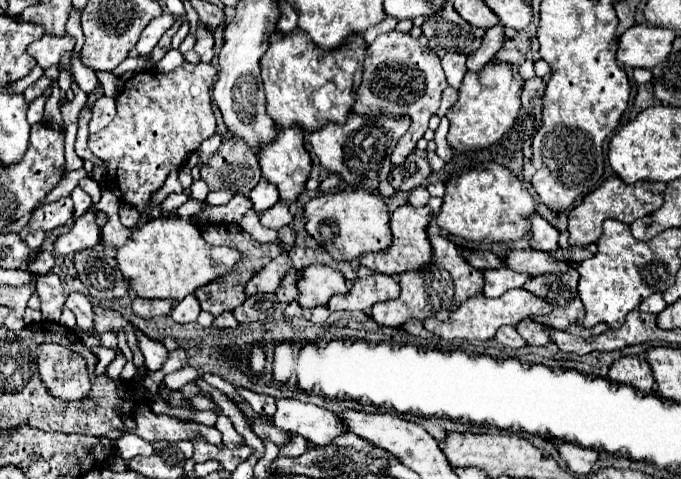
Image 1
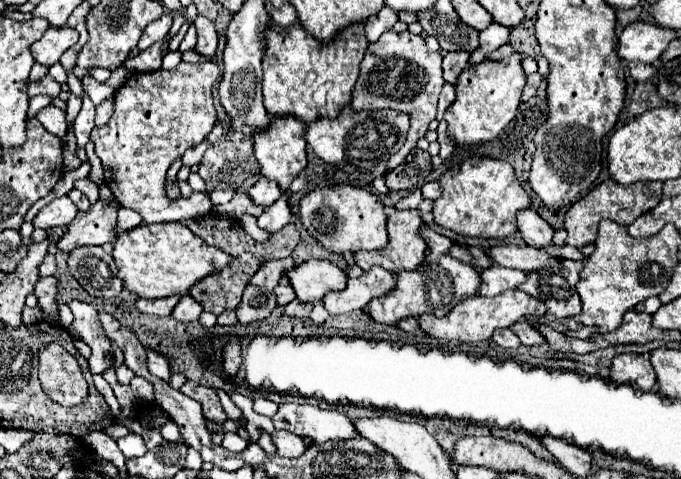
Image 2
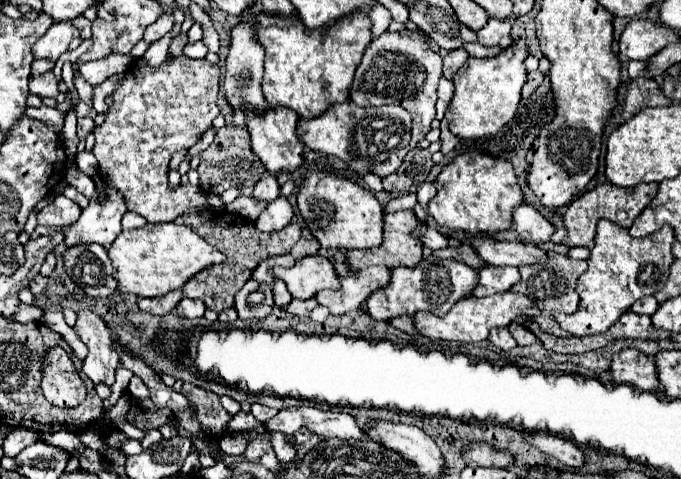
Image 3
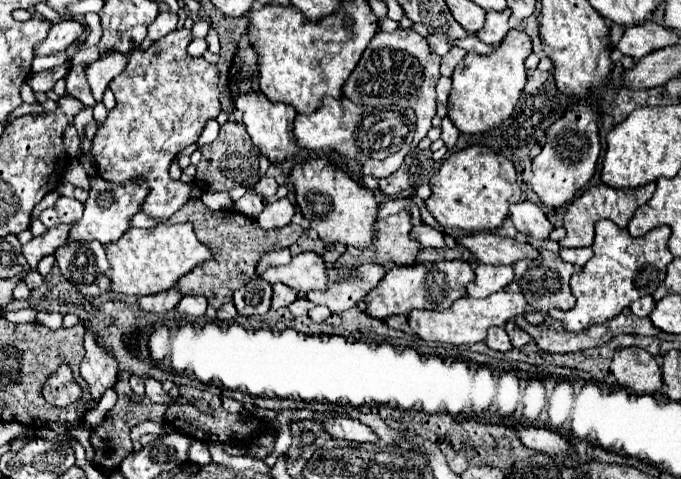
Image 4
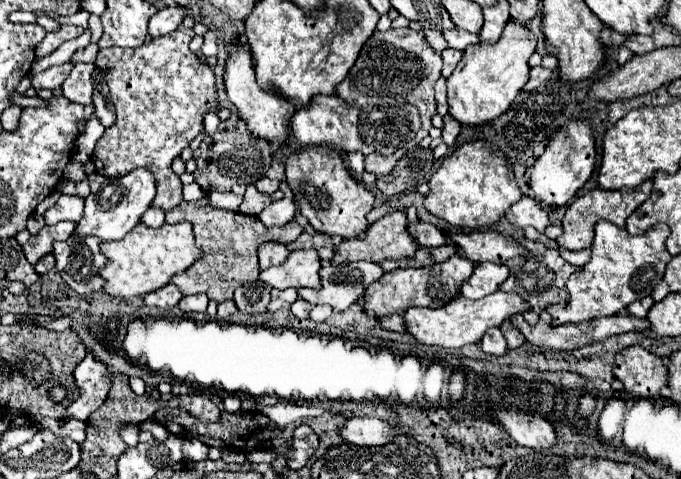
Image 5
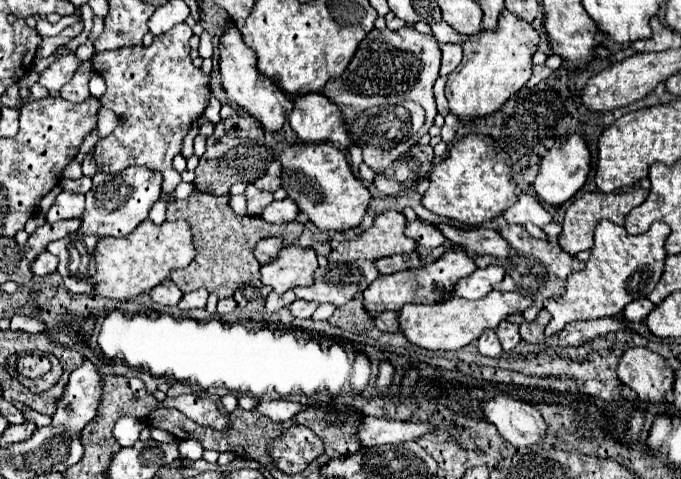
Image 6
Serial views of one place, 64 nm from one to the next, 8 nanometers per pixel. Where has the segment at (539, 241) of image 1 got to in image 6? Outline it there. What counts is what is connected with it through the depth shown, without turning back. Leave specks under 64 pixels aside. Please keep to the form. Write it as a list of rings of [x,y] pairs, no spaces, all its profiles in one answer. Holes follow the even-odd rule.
[[[520,194],[518,196],[518,202],[514,206],[510,206],[504,214],[506,222],[510,224],[526,224],[526,222],[532,222],[536,226],[546,226],[548,222],[552,222],[552,216],[544,210],[544,206],[530,194]]]

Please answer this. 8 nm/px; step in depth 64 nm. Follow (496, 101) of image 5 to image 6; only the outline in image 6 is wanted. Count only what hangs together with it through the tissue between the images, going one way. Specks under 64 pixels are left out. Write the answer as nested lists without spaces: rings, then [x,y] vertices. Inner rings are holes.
[[[502,10],[498,18],[498,28],[492,30],[480,30],[476,36],[470,36],[464,44],[464,58],[458,64],[458,68],[448,76],[446,80],[446,98],[450,104],[450,112],[462,118],[478,118],[478,116],[488,116],[496,112],[508,96],[512,96],[516,90],[520,90],[530,74],[532,74],[532,56],[538,48],[538,32],[528,24],[526,20],[520,20],[518,16],[512,16],[512,12]]]

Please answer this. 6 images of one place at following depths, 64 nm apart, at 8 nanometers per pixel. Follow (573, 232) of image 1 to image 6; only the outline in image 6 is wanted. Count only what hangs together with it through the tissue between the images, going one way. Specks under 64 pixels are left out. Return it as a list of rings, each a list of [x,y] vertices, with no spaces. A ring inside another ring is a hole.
[[[642,178],[638,180],[636,184],[632,186],[624,186],[620,190],[614,190],[610,194],[604,194],[604,192],[588,192],[588,194],[582,194],[580,198],[576,198],[568,210],[566,210],[566,218],[564,218],[564,224],[562,224],[562,232],[558,236],[558,244],[564,252],[568,254],[578,254],[582,250],[588,250],[592,248],[592,236],[594,236],[594,226],[600,222],[600,220],[610,220],[614,224],[624,224],[624,216],[636,208],[638,204],[642,204],[646,198],[648,198],[648,192],[650,192],[650,180],[648,178]]]

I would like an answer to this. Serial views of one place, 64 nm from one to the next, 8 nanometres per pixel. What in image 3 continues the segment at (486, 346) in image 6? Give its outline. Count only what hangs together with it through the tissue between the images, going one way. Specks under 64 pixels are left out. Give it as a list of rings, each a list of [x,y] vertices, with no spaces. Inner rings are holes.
[[[492,328],[488,340],[490,340],[496,348],[500,348],[500,350],[512,350],[512,348],[516,348],[516,340],[514,340],[512,334],[508,332],[508,328]]]

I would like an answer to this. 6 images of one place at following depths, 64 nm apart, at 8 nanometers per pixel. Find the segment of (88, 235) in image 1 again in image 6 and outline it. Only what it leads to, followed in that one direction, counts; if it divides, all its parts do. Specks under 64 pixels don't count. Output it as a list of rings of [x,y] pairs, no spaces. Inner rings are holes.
[[[130,166],[126,174],[96,174],[92,178],[92,188],[86,194],[86,210],[82,216],[82,226],[78,234],[92,236],[126,236],[142,220],[148,218],[152,204],[162,196],[162,176],[144,166]]]

